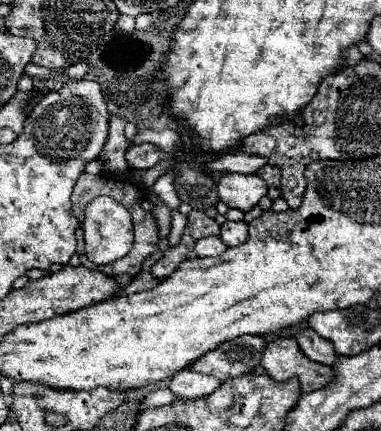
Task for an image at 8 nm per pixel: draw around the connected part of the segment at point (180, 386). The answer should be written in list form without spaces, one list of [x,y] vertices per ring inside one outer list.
[[[180,371],[174,379],[170,379],[168,389],[178,399],[198,399],[198,397],[206,397],[212,391],[216,391],[220,383],[222,381],[212,375],[202,375],[196,371]]]

